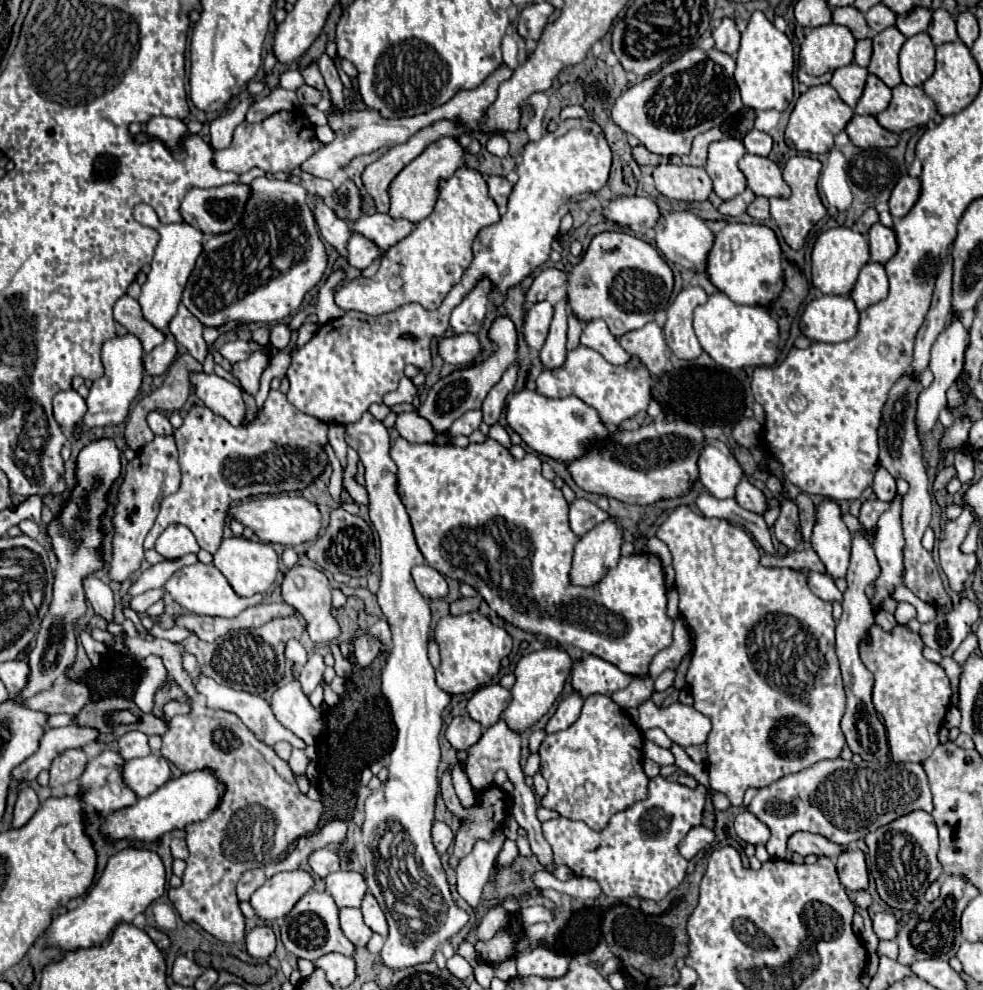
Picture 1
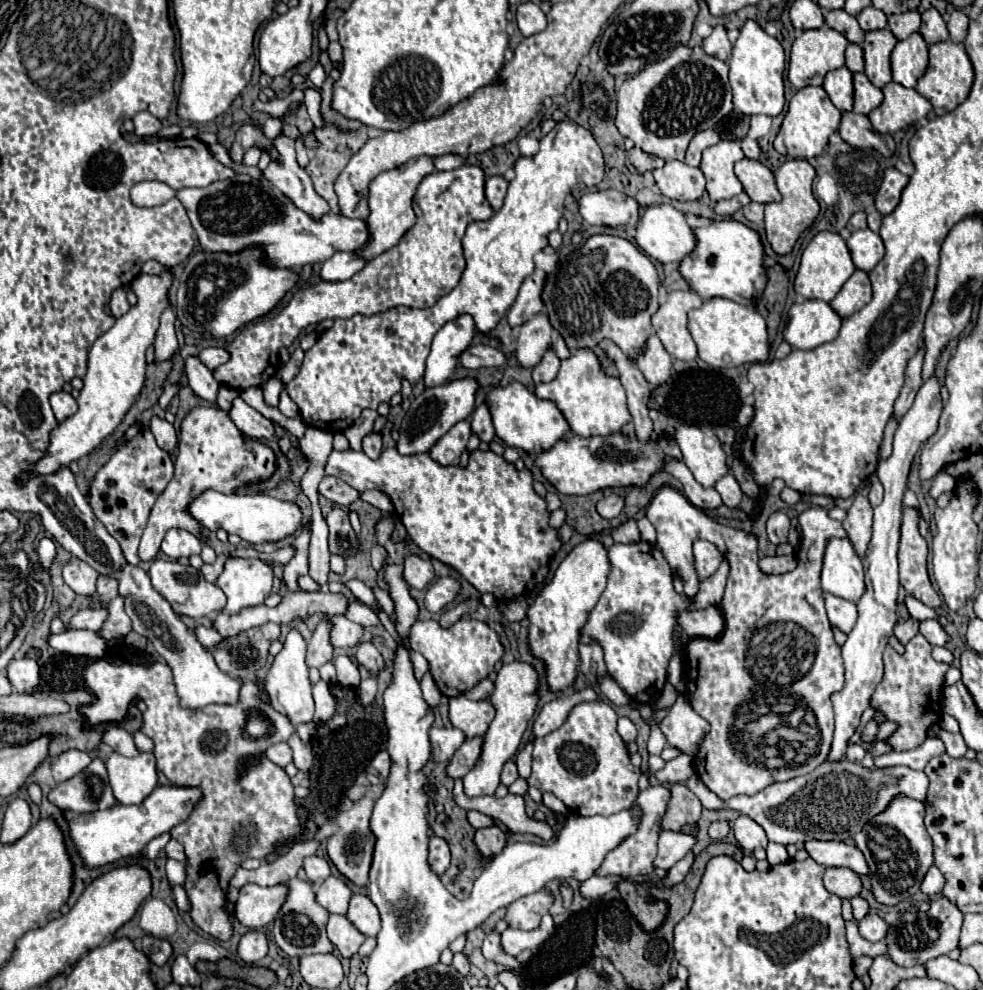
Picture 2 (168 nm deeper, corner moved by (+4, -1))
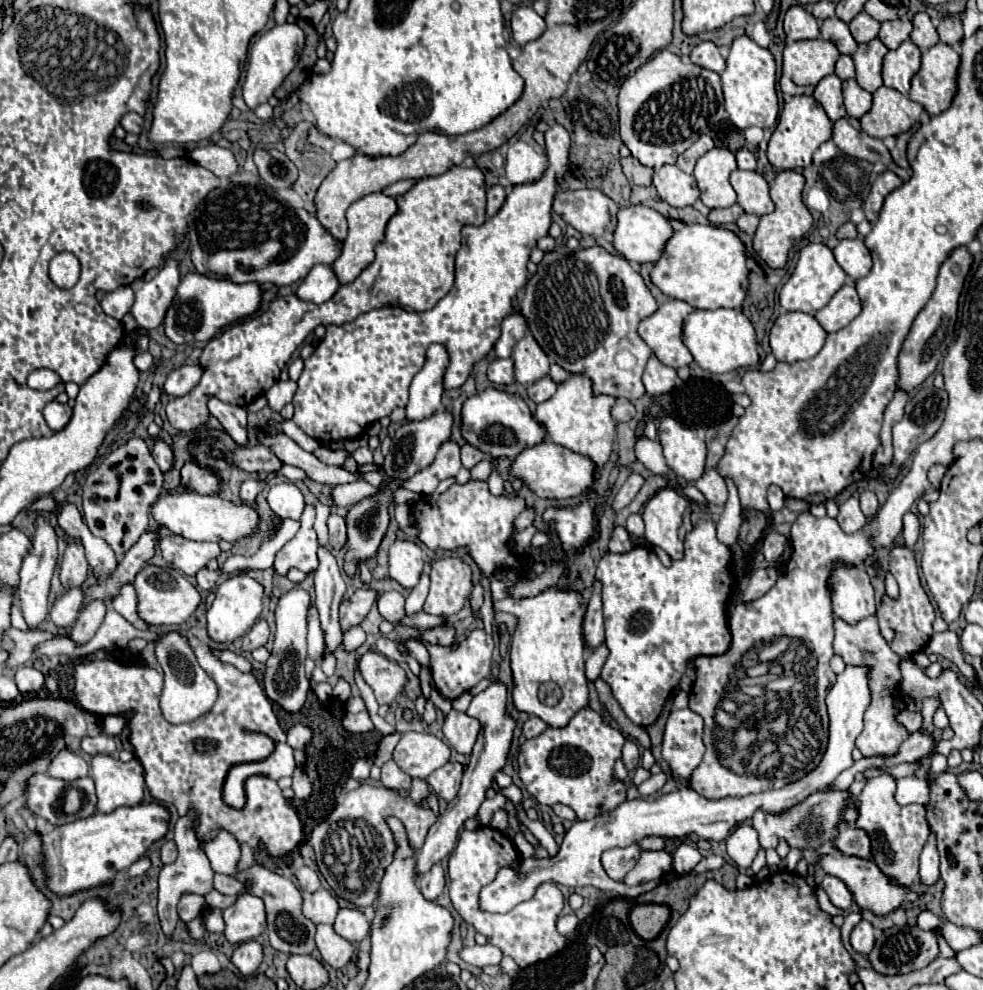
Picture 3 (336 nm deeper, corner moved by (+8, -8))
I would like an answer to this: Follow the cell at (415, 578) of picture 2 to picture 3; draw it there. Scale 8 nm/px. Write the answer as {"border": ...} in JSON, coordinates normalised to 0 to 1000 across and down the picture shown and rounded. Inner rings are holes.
{"border":[[[403,545],[397,554],[397,584],[411,594],[421,594],[431,574],[431,558],[423,547]]]}

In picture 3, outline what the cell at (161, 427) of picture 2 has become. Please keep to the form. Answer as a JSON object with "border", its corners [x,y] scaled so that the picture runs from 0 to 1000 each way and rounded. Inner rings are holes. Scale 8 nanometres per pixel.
{"border":[[[159,444],[157,451],[155,451],[155,461],[157,461],[157,465],[159,465],[159,469],[163,471],[165,477],[171,477],[175,473],[175,455],[169,446]]]}

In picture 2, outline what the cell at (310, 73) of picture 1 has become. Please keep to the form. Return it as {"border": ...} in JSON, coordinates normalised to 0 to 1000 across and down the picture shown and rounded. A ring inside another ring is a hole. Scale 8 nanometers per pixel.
{"border":[[[311,88],[311,90],[309,90],[309,96],[311,96],[311,98],[309,98],[309,106],[311,106],[313,114],[315,114],[315,120],[319,122],[319,128],[321,128],[321,126],[326,126],[326,130],[332,128],[332,122],[326,118],[326,102],[328,102],[326,92],[319,90],[319,88]]]}

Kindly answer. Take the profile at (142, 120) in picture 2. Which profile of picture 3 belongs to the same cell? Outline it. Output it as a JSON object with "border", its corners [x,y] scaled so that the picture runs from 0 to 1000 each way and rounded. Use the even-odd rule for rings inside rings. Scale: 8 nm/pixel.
{"border":[[[130,113],[130,115],[124,117],[122,127],[124,127],[128,133],[142,135],[142,129],[144,129],[144,117],[142,117],[142,115],[136,115],[136,113]]]}

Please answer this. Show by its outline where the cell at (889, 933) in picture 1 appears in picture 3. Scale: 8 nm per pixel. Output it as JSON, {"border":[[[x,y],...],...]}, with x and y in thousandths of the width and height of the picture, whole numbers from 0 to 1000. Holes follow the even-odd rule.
{"border":[[[875,929],[875,933],[865,943],[865,954],[871,962],[881,966],[889,958],[889,937],[887,937],[887,933],[881,931],[881,929]]]}

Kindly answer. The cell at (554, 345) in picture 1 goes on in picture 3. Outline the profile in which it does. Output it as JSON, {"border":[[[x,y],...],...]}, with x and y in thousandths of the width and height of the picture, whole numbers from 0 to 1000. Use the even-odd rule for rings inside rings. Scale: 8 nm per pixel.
{"border":[[[555,380],[555,382],[551,382],[551,384],[547,384],[547,386],[543,386],[543,388],[537,390],[537,400],[545,408],[562,402],[564,396],[566,396],[566,388],[562,386],[560,380]]]}

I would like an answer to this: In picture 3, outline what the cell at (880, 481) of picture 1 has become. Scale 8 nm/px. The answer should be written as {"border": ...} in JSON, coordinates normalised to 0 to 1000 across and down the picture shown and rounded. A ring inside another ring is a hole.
{"border":[[[877,497],[875,499],[875,513],[877,513],[877,517],[879,517],[879,521],[889,521],[891,517],[893,517],[893,503],[891,503],[891,499],[889,497]]]}

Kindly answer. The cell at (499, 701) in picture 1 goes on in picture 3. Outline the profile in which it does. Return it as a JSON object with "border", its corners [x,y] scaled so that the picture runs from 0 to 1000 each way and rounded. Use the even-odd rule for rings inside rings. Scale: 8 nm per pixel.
{"border":[[[460,717],[454,723],[450,737],[458,749],[458,756],[462,756],[468,762],[478,762],[488,739],[488,729],[484,725],[478,725],[476,721]]]}

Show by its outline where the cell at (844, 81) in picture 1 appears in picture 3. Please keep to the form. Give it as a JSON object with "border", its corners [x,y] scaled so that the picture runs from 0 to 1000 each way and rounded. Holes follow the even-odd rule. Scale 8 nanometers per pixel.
{"border":[[[844,75],[832,83],[828,91],[828,99],[836,105],[836,109],[840,111],[846,123],[861,117],[861,111],[857,105],[857,81],[850,75]]]}

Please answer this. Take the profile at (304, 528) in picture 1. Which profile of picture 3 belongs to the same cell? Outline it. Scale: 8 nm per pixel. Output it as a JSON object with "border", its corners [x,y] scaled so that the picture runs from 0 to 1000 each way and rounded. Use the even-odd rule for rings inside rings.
{"border":[[[197,497],[163,501],[155,509],[153,519],[163,533],[169,533],[175,539],[181,539],[199,547],[224,547],[224,545],[238,547],[242,543],[254,541],[262,527],[260,515],[254,513],[252,509],[236,509],[222,501],[208,501],[208,499],[197,499]]]}

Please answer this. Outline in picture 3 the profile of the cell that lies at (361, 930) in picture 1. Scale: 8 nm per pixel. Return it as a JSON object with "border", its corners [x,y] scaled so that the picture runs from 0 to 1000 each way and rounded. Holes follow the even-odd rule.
{"border":[[[323,933],[319,949],[321,949],[321,958],[328,964],[328,970],[338,978],[352,976],[360,966],[360,956],[354,949],[346,947],[336,933]]]}

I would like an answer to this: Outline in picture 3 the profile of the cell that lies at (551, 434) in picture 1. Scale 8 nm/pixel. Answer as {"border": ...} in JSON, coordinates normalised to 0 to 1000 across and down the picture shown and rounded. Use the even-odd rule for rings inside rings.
{"border":[[[494,392],[492,396],[486,396],[484,400],[472,404],[468,438],[472,446],[480,448],[488,457],[498,459],[501,463],[515,461],[519,465],[525,463],[535,451],[551,446],[555,440],[553,432],[543,424],[539,412],[527,398],[517,398],[505,392]]]}

